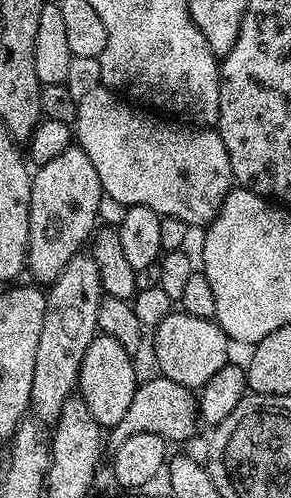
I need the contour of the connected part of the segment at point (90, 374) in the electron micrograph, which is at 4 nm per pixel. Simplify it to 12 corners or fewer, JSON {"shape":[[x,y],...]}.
{"shape":[[105,335],[80,363],[77,396],[92,419],[124,419],[140,376],[131,350]]}

